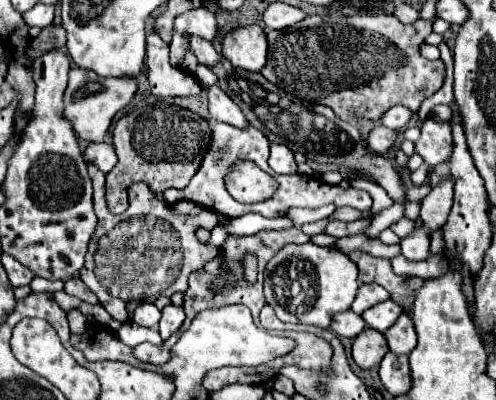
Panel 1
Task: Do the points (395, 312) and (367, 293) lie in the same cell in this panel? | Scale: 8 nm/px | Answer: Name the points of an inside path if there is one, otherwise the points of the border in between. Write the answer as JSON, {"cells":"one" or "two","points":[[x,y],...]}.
{"cells":"two","points":[[361,315],[363,314],[363,312],[365,312],[365,310],[368,310],[369,308],[372,308],[373,306],[386,302],[388,299],[390,299]]}

